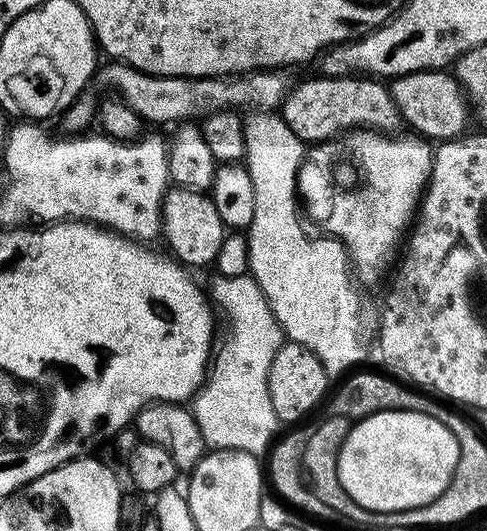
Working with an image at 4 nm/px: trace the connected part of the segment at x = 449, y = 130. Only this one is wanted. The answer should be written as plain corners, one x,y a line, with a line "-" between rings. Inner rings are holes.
442,69
403,74
400,78
390,79
389,89
393,104
397,104
399,109
400,119
406,125
408,122
412,126
408,127
416,135
427,140
446,140
460,137
468,129
469,99
454,73

